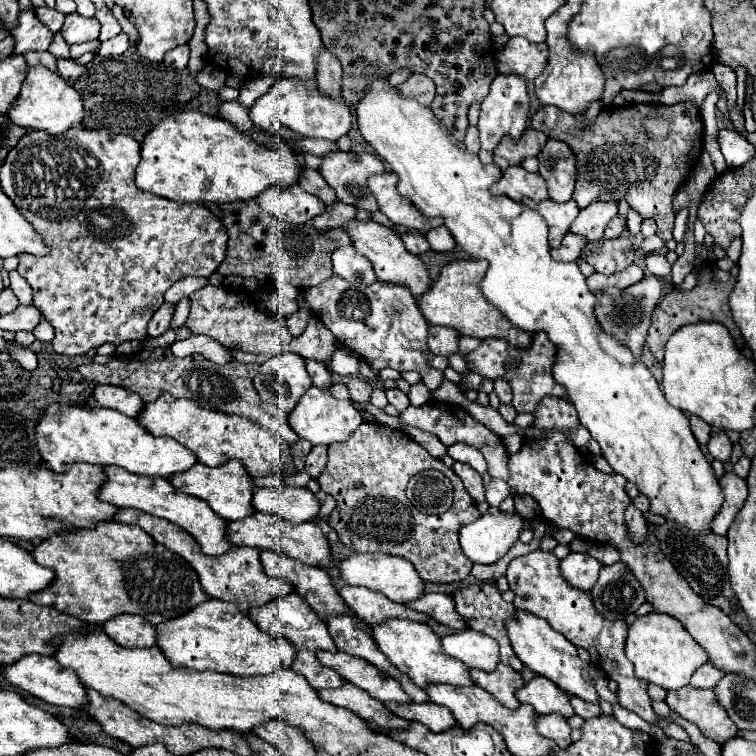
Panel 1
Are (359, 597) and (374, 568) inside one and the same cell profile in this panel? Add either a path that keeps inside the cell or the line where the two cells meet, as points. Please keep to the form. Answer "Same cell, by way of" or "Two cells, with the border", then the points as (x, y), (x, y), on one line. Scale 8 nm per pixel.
Two cells, with the border (347, 585), (369, 588), (373, 592), (385, 595), (389, 600), (397, 604), (407, 605)

